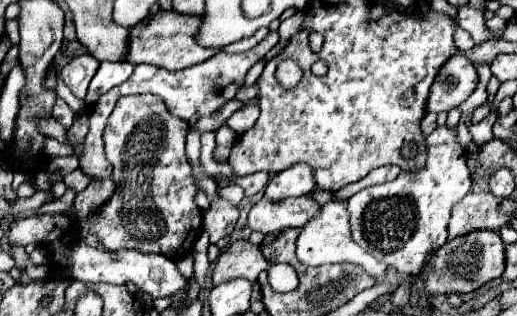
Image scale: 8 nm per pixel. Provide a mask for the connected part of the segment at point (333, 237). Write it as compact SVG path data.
M328 202L324 204L300 230L298 242L296 242L296 256L302 264L306 266L324 266L324 264L342 264L342 262L350 262L356 266L362 266L370 276L380 278L384 276L386 264L378 262L374 256L366 254L354 240L350 234L350 216L346 210L344 202Z

